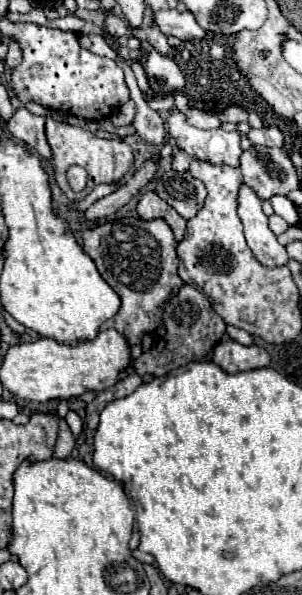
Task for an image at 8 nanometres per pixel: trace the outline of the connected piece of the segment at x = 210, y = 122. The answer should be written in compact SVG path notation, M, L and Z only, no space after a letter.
M174 92L171 96L174 98L176 108L187 116L189 124L205 130L220 128L221 122L216 113L204 112L204 110L188 106L185 104L187 96L182 92Z

